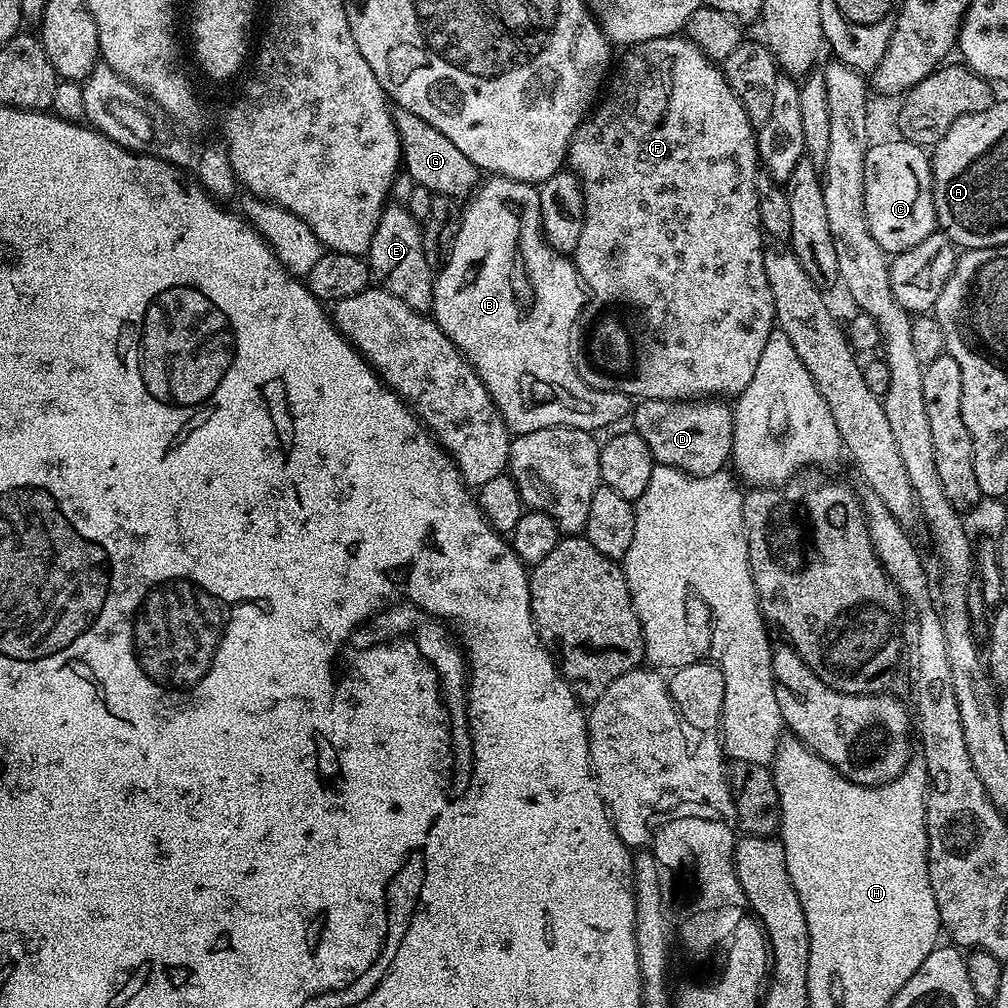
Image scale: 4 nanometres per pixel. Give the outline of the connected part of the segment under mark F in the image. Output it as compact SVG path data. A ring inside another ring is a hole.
M687 35L650 38L641 44L625 47L623 52L624 57L615 61L614 71L607 81L604 101L602 96L590 114L581 120L568 147L567 167L582 181L584 189L584 221L574 253L574 263L580 271L585 289L591 295L593 292L602 303L637 304L636 312L644 323L644 357L641 360L639 357L634 368L636 373L622 384L622 390L629 398L637 401L735 398L742 390L746 390L746 386L750 386L750 378L754 378L754 370L758 370L758 358L762 358L762 346L766 346L776 324L774 298L764 265L766 237L758 214L758 157L754 125L748 120L742 102L738 102L738 94L730 90L723 67L711 60Z

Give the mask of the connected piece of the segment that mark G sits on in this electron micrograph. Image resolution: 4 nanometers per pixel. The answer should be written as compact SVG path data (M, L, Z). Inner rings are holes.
M402 108L395 113L395 117L400 155L406 172L408 168L409 181L442 196L471 196L482 180L482 173L474 166L474 162L470 162L470 158L466 158L466 154L462 154L462 150L458 150L458 146L454 146L446 134L442 134L442 130L434 130L434 126L418 118L418 114L410 114L410 110Z

